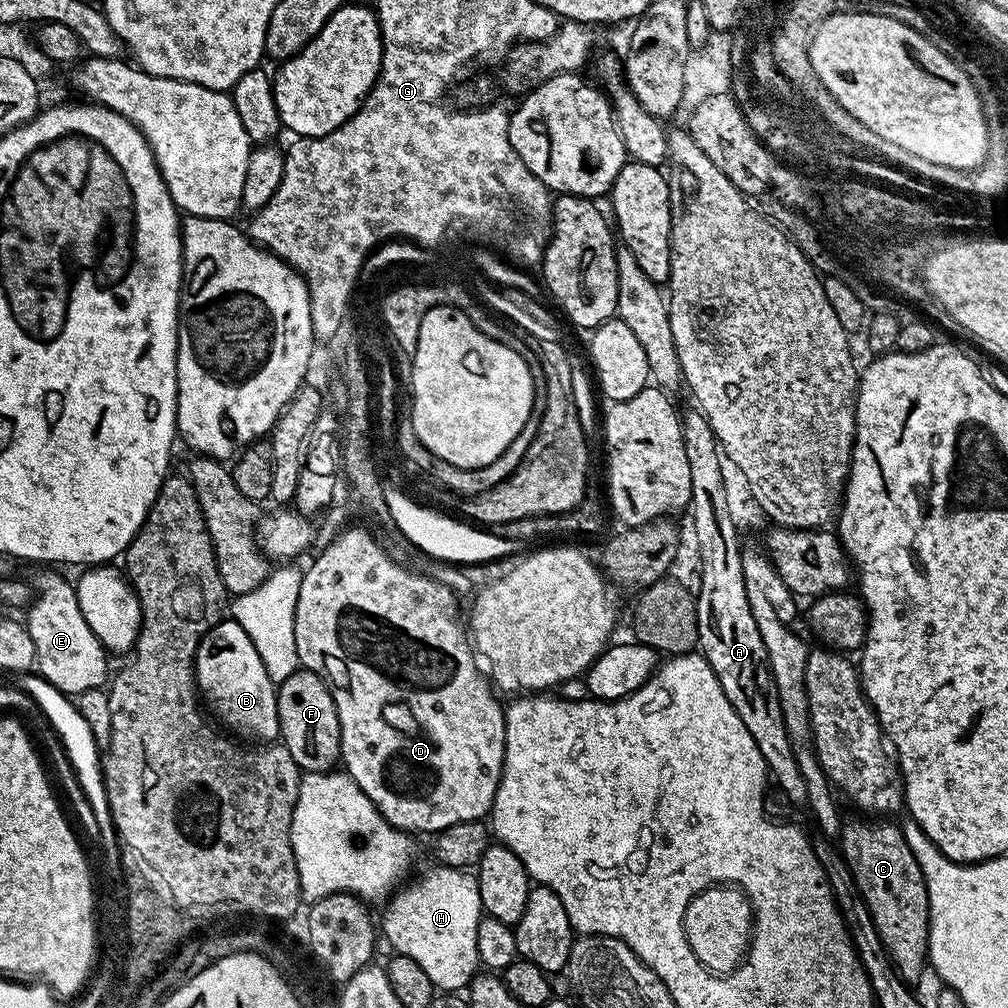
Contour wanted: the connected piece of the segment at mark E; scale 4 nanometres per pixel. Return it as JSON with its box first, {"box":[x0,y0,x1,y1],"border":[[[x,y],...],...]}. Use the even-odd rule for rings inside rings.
{"box":[26,570,110,698],"border":[[[60,570],[40,571],[44,572],[38,573],[30,580],[34,599],[32,607],[26,612],[26,627],[34,642],[35,667],[39,675],[69,698],[81,696],[86,690],[104,688],[109,679],[110,656],[94,634],[94,630],[90,630],[86,618],[82,618],[73,581],[68,581]]]}

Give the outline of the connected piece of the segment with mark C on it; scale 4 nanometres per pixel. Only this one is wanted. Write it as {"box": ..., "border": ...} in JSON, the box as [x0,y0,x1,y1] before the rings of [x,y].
{"box":[838,818,930,986],"border":[[[880,818],[877,819],[880,820],[877,822],[877,824],[871,824],[871,822],[868,821],[871,819],[860,819],[864,820],[852,820],[850,822],[847,821],[847,823],[843,825],[843,828],[840,832],[840,837],[838,839],[838,848],[843,855],[844,861],[848,863],[848,868],[852,872],[852,877],[856,883],[856,888],[862,894],[862,898],[870,910],[872,921],[878,930],[880,941],[882,942],[884,951],[888,954],[888,958],[894,969],[895,975],[899,976],[905,984],[909,986],[915,986],[915,984],[919,982],[920,975],[923,974],[924,968],[926,972],[926,965],[928,964],[928,911],[930,910],[930,898],[928,897],[928,891],[926,890],[926,878],[922,874],[922,866],[918,866],[918,858],[914,858],[914,850],[910,850],[910,846],[906,842],[906,838],[904,837],[901,825],[899,823],[887,824],[887,822],[884,821],[887,819]]]}

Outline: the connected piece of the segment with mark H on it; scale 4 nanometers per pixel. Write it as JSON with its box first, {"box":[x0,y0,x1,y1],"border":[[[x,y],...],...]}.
{"box":[380,865,484,994],"border":[[[444,865],[433,869],[408,888],[401,887],[393,893],[385,905],[387,908],[383,918],[380,918],[380,930],[383,939],[385,936],[397,955],[413,958],[439,991],[450,994],[463,991],[477,975],[480,966],[478,926],[483,920],[484,911],[475,873]]]}

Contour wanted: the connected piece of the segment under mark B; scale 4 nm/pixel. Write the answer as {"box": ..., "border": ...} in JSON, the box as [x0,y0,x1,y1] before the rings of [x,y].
{"box":[196,620,280,742],"border":[[[221,620],[200,641],[196,651],[196,686],[199,695],[206,704],[208,699],[217,718],[225,724],[223,727],[233,728],[237,737],[253,736],[256,742],[280,740],[277,685],[272,683],[270,674],[266,674],[266,666],[262,666],[262,658],[258,658],[254,642],[250,642],[246,630],[242,630],[235,620]]]}

